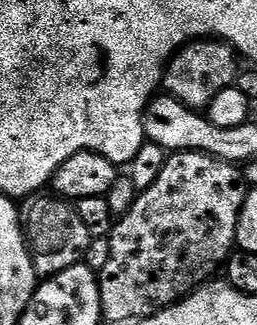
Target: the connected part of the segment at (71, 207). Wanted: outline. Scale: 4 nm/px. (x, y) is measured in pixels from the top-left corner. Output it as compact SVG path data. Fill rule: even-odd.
M38 192L29 195L20 203L21 231L29 245L29 255L38 279L54 278L64 269L83 262L89 247L89 233L79 220L79 212L72 201L58 198L52 192Z

